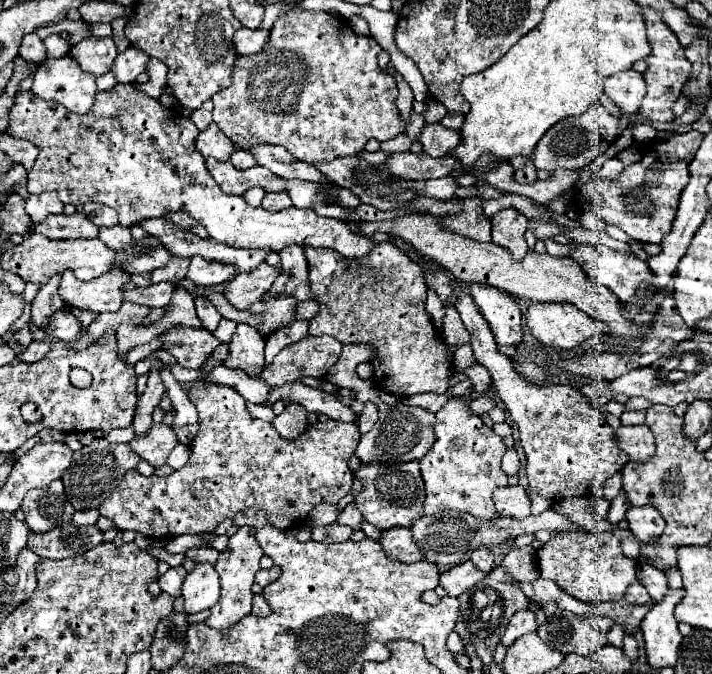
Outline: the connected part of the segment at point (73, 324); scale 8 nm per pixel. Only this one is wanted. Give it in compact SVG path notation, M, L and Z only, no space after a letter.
M61 308L57 314L53 314L51 324L45 330L65 342L75 342L81 336L81 322L73 318L73 312L69 312L69 308Z

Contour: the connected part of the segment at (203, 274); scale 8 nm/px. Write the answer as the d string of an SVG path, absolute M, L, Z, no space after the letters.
M191 258L187 280L195 282L197 286L207 288L207 286L227 282L235 274L237 274L237 270L233 270L233 266L225 266L221 262L209 262L209 260L203 260L203 258Z

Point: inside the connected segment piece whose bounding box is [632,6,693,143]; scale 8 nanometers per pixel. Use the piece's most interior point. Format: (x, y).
(667, 70)

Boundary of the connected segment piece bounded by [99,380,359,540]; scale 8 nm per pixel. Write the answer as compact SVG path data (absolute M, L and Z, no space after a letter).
M197 380L187 396L199 412L199 432L191 442L189 462L169 476L141 476L137 470L129 470L113 494L99 506L99 514L113 520L119 530L135 530L153 540L169 540L179 534L213 532L225 518L233 518L247 508L265 510L267 520L275 528L291 530L303 524L317 504L337 504L351 490L353 474L347 460L359 442L357 424L337 420L315 422L299 438L287 440L269 422L253 418L245 400L229 386L209 386Z

